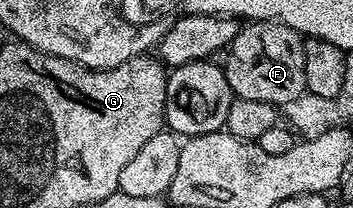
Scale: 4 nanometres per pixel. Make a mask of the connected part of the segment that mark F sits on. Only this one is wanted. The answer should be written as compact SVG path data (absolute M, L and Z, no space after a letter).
M274 19L244 24L230 45L229 65L225 70L232 94L241 100L261 100L287 107L307 88L303 42L296 29Z

